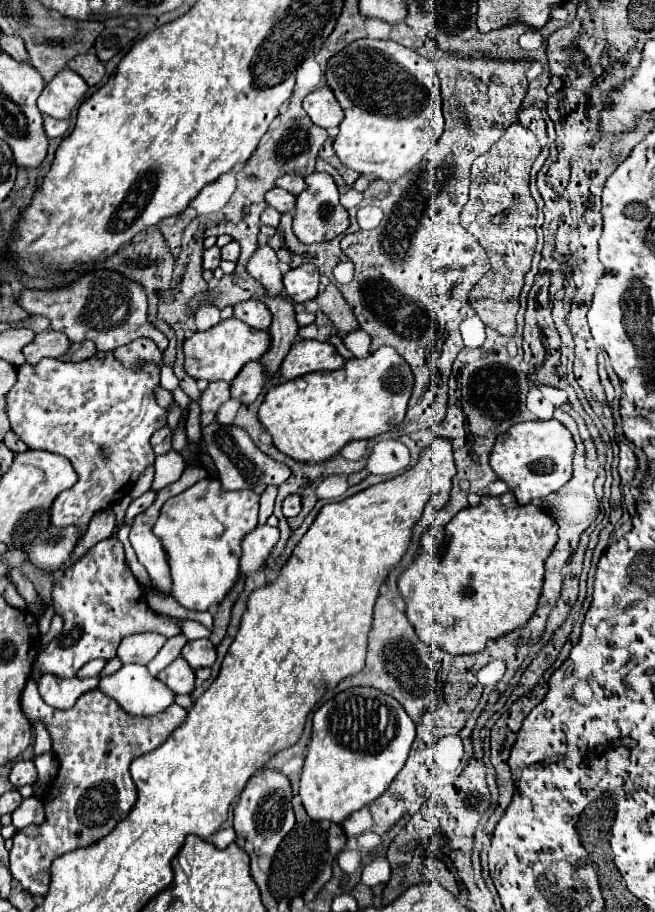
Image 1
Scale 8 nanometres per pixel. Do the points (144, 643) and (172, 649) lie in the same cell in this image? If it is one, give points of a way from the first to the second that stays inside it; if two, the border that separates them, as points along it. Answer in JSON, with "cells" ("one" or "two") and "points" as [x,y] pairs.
{"cells":"two","points":[[147,667],[149,662],[157,656],[159,650],[167,643],[168,639]]}

